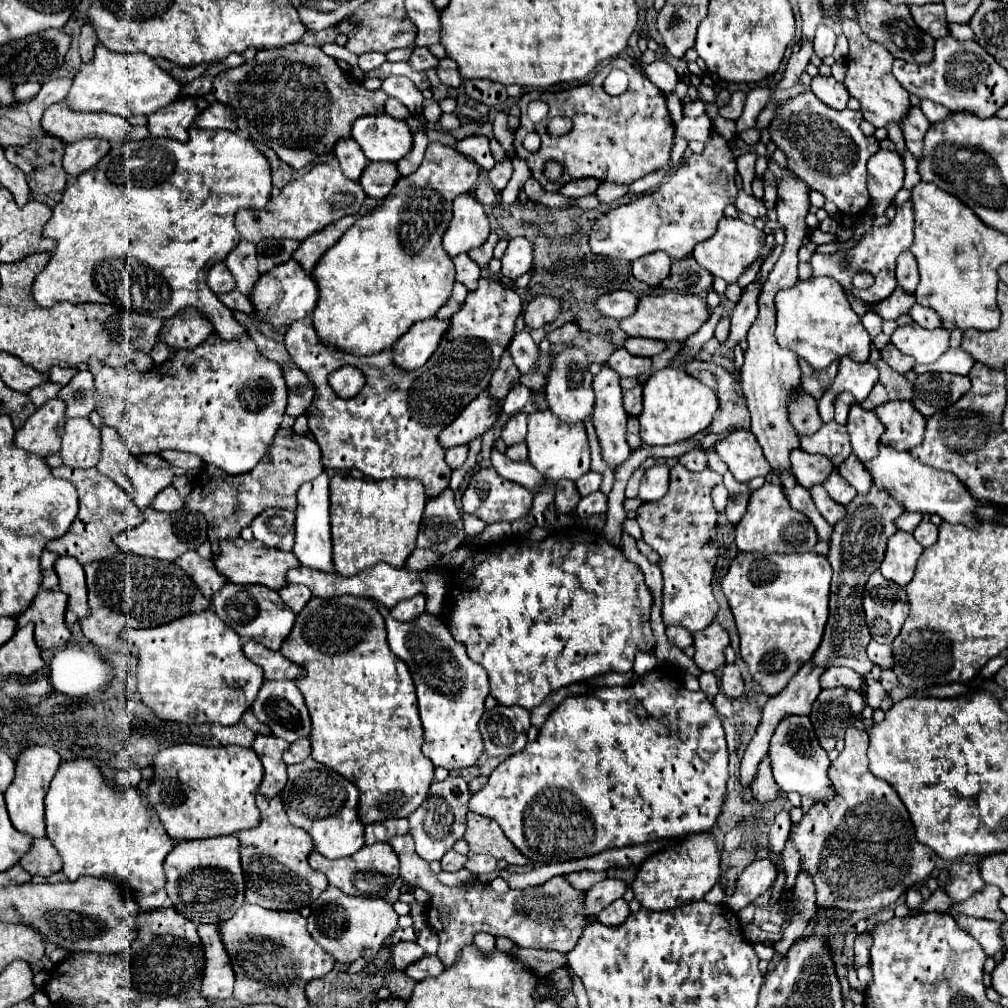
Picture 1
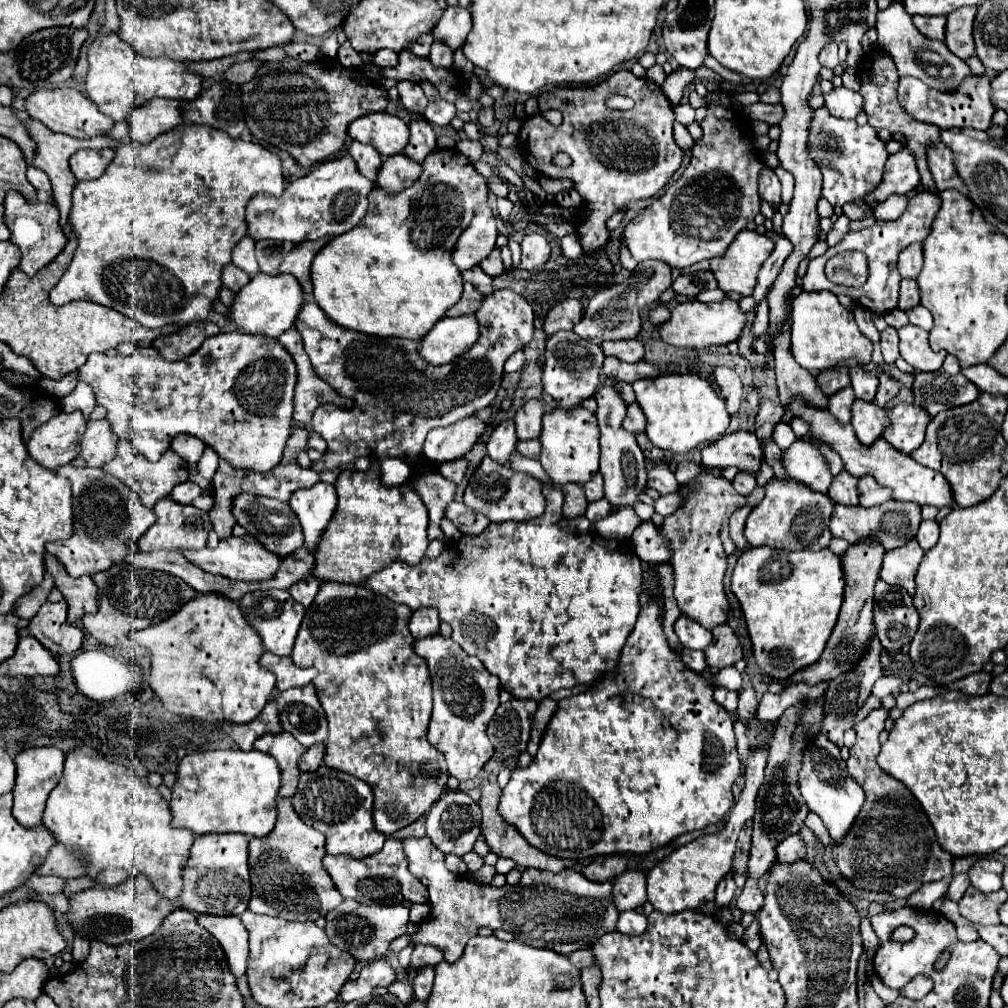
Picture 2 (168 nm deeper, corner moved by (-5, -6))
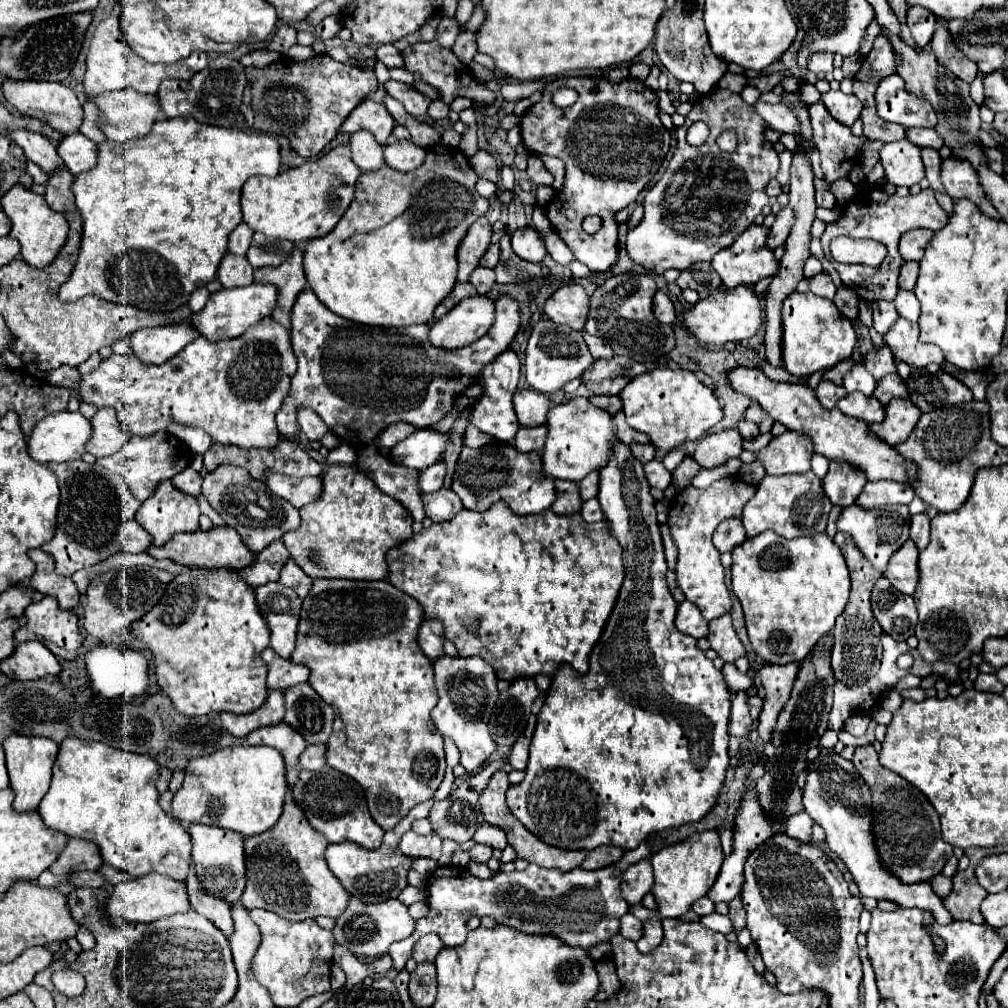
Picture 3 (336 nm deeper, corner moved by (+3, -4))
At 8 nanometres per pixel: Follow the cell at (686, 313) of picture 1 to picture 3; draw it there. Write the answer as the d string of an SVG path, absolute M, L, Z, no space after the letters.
M738 285L738 289L718 291L718 297L700 299L694 307L686 309L684 325L704 345L722 345L726 341L744 341L758 333L762 327L760 297L752 285Z

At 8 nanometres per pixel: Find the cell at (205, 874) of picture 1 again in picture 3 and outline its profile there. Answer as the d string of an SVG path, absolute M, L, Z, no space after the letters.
M188 825L192 837L192 859L196 863L200 885L228 903L234 903L242 897L246 885L246 857L244 857L244 837L236 831L226 831L210 825Z

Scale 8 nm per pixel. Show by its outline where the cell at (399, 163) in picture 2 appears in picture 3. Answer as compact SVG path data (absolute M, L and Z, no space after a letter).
M392 141L384 147L386 165L398 171L414 171L418 169L426 159L428 149L420 147L412 141Z

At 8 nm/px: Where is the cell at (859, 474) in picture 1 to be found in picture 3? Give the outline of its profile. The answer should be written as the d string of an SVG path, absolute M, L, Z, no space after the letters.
M872 481L864 485L856 503L864 509L876 509L882 505L908 505L912 499L914 491L906 483Z

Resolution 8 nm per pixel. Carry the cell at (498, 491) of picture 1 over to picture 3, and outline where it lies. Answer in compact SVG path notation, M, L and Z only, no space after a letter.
M490 443L480 449L462 447L452 491L470 511L486 511L492 503L504 501L516 515L528 515L542 513L554 503L554 479L544 477L540 453L518 453L518 449L504 443Z

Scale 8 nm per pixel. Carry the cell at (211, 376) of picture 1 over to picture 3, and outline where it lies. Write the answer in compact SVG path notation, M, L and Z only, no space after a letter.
M264 317L254 325L254 329L248 329L234 339L210 343L204 337L196 337L186 345L186 349L182 349L182 353L162 365L144 365L134 353L128 357L114 353L110 359L102 361L96 371L82 375L80 393L86 403L94 403L96 407L114 407L124 429L138 437L166 431L170 423L178 421L182 425L204 429L216 443L238 445L242 449L272 449L280 441L274 415L288 395L294 369L296 357L290 345L290 331L278 325L276 319Z

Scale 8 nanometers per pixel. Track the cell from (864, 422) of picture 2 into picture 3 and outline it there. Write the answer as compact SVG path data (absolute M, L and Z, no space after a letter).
M850 393L836 405L842 413L862 419L866 423L880 423L884 419L884 407L876 397L866 397L862 393Z

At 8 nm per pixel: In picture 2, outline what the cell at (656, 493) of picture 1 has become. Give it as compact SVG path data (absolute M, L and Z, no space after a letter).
M656 465L648 471L648 487L656 489L660 495L670 495L680 489L674 473L668 469L668 465Z

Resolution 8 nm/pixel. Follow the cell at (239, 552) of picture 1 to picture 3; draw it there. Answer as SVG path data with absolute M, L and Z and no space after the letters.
M228 525L224 527L212 527L210 531L194 531L194 533L178 533L174 535L166 545L148 547L148 555L154 559L170 559L182 567L230 567L230 569L246 569L252 561L254 555L252 551L242 543L238 537L236 529L230 529Z

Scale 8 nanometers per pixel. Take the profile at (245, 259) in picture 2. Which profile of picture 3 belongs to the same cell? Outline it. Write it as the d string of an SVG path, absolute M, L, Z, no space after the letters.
M240 223L240 225L230 233L228 251L230 251L230 253L236 253L236 255L244 255L244 253L248 251L248 247L250 247L252 235L254 235L254 231L252 231L246 223Z

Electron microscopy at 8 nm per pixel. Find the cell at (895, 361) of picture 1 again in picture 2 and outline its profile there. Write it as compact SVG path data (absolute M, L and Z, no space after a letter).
M888 327L886 331L882 331L880 345L882 345L882 355L884 355L886 363L894 363L900 357L900 353L898 353L898 331L896 329Z

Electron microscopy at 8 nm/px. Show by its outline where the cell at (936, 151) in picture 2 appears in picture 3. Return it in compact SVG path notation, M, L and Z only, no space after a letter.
M952 157L946 159L942 163L942 183L952 199L970 199L984 215L1002 221L994 205L986 201L986 193L982 193L982 185L978 185L978 175L968 161L956 161Z

